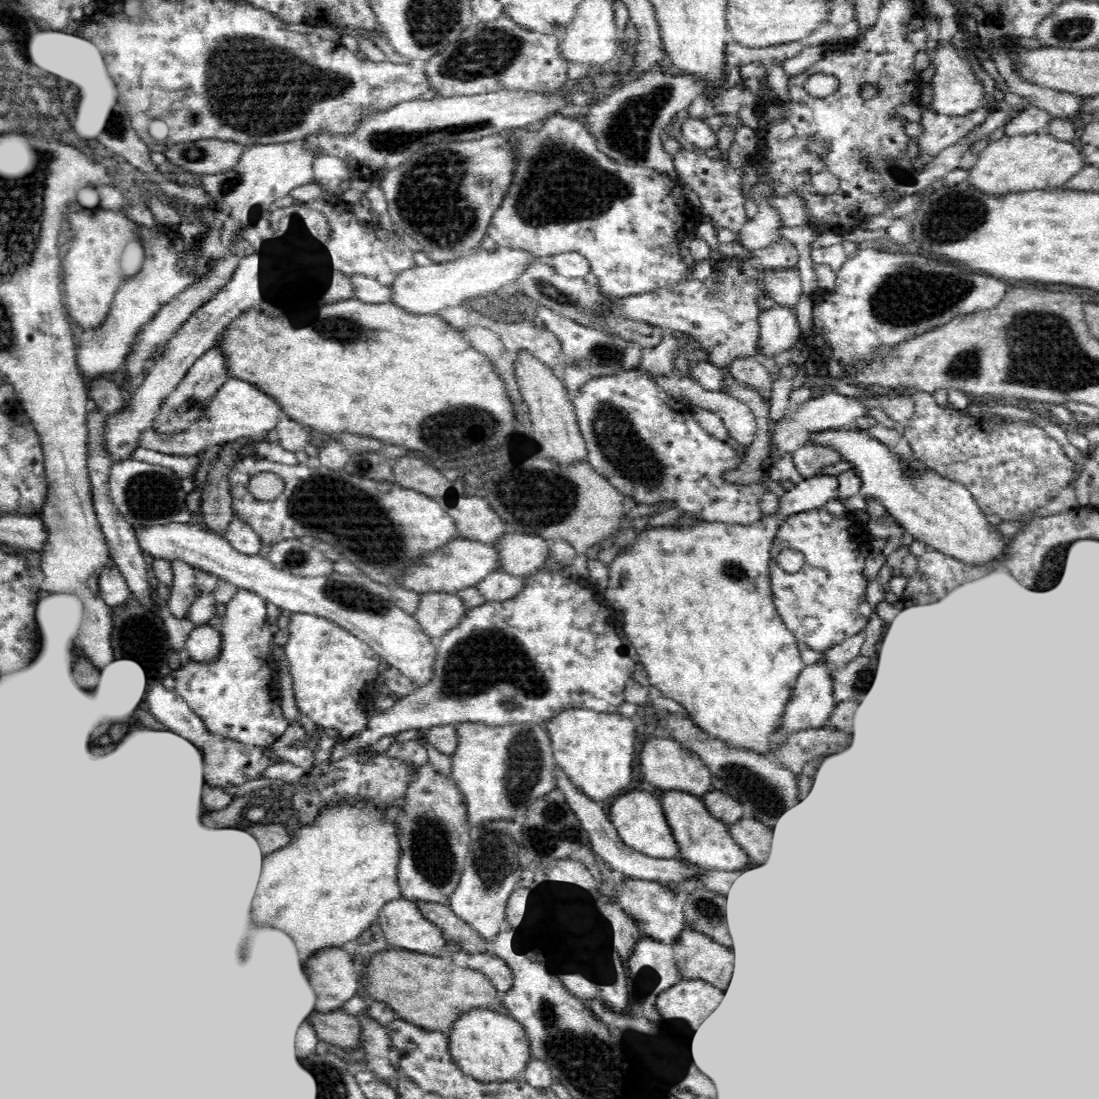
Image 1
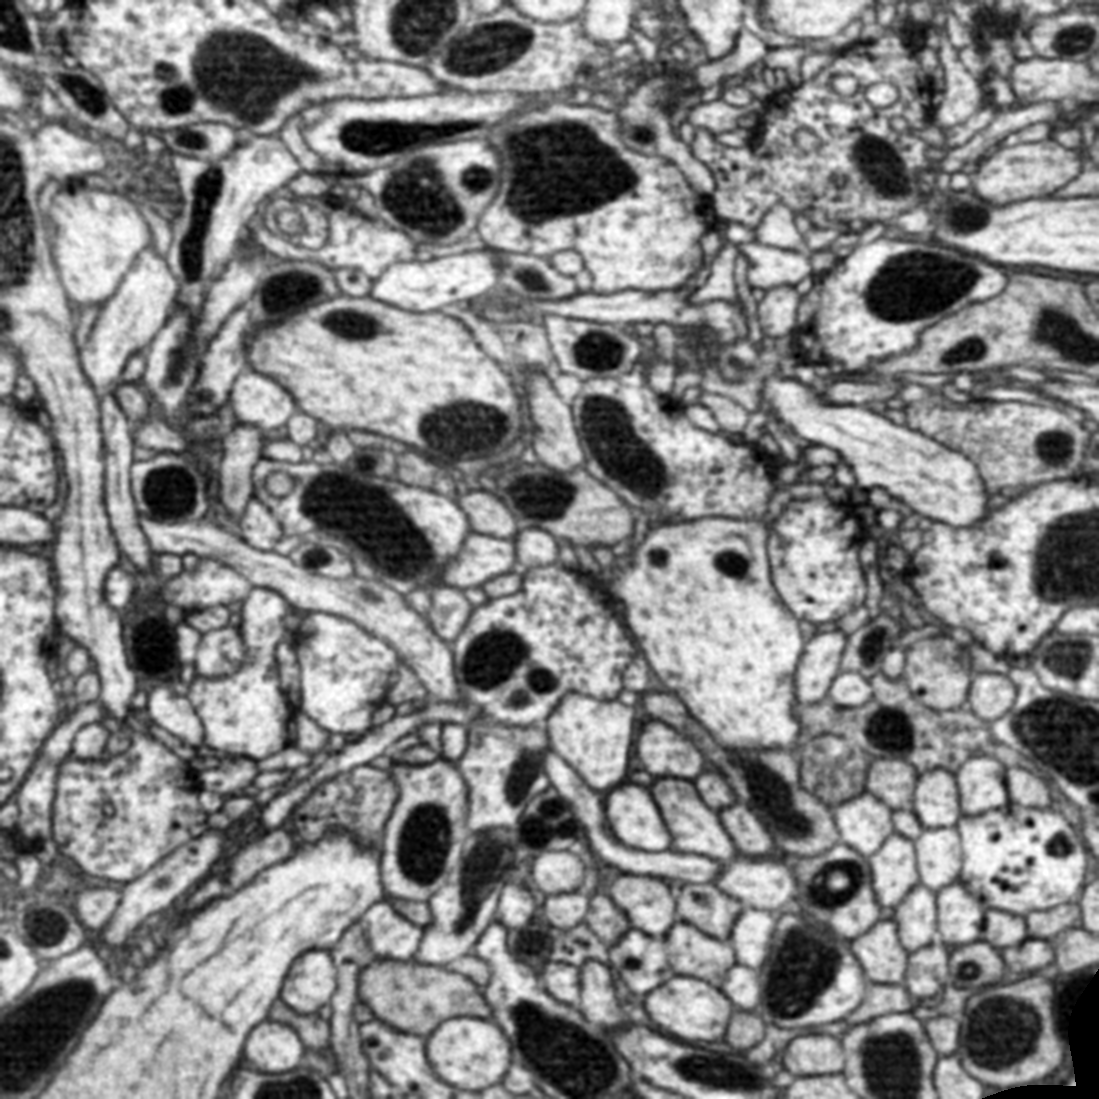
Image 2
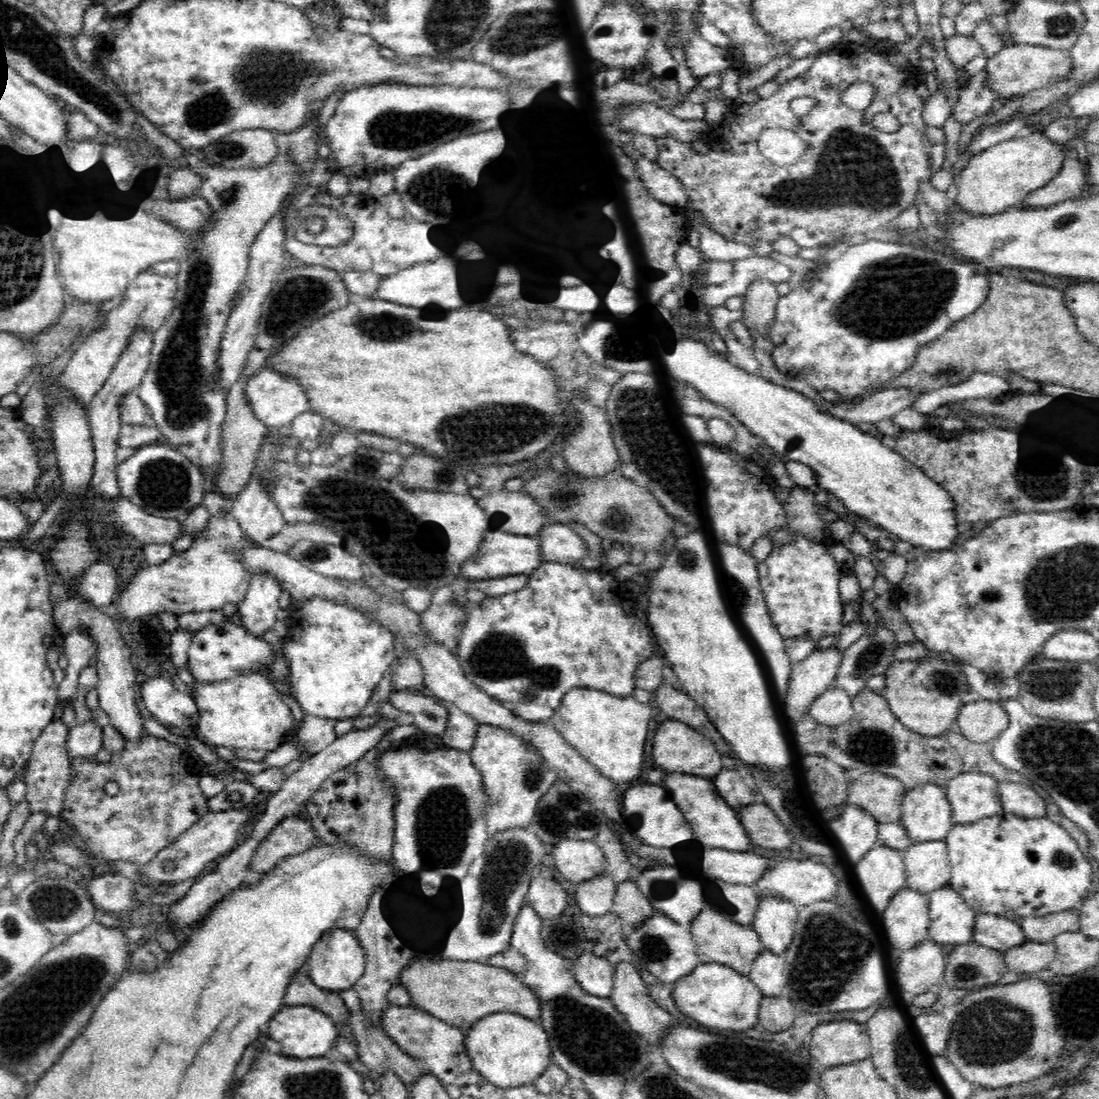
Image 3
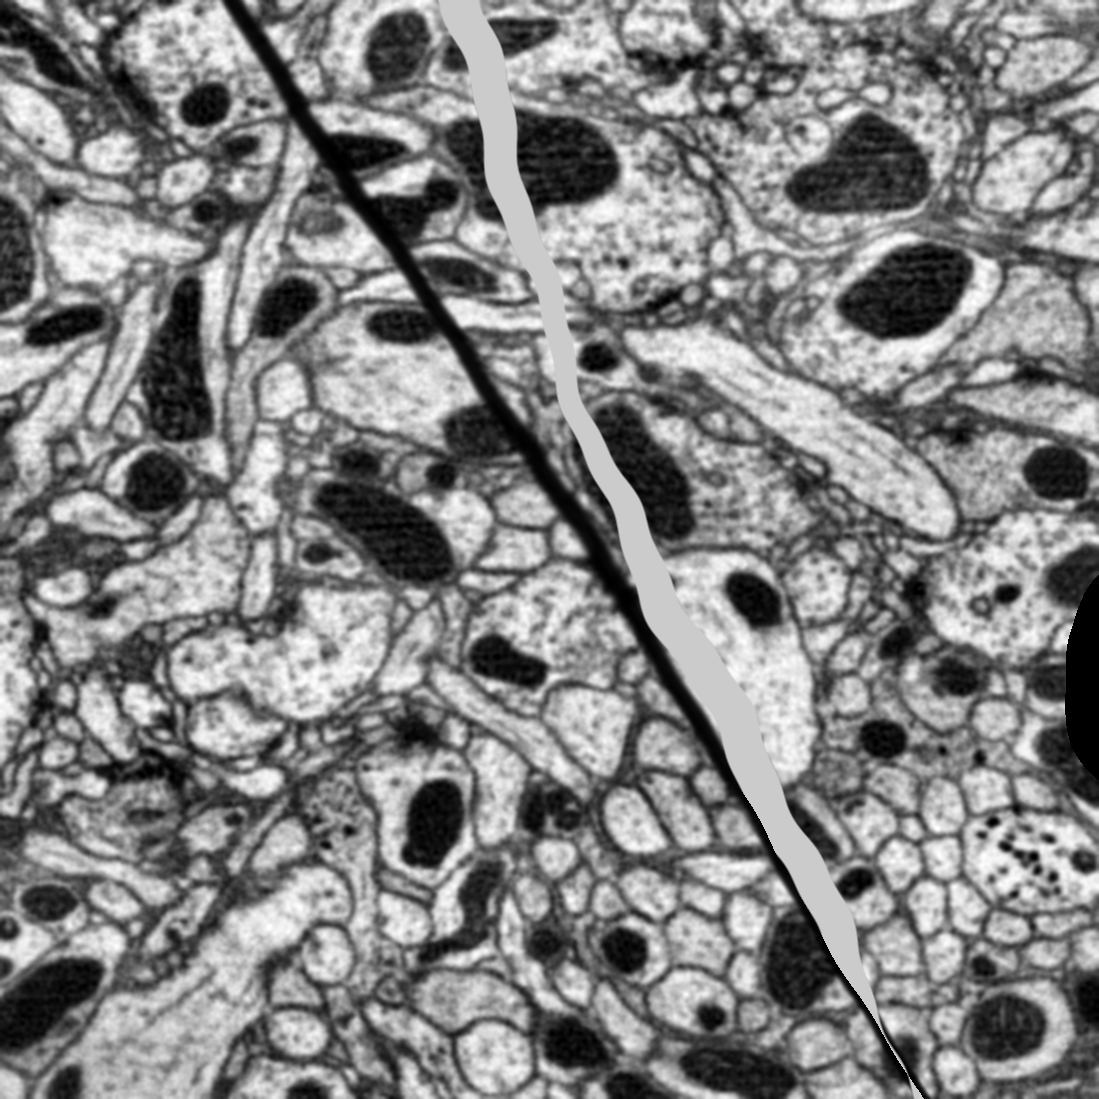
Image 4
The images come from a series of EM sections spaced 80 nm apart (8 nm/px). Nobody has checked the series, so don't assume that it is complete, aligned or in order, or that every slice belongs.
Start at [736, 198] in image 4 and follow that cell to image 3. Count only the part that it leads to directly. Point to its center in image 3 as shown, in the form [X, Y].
[715, 247]

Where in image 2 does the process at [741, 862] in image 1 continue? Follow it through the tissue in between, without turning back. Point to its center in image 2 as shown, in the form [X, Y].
[696, 829]

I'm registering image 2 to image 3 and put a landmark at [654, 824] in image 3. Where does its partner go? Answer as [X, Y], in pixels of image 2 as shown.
[632, 825]

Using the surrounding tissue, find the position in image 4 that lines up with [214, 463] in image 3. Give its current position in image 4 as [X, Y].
[204, 465]

